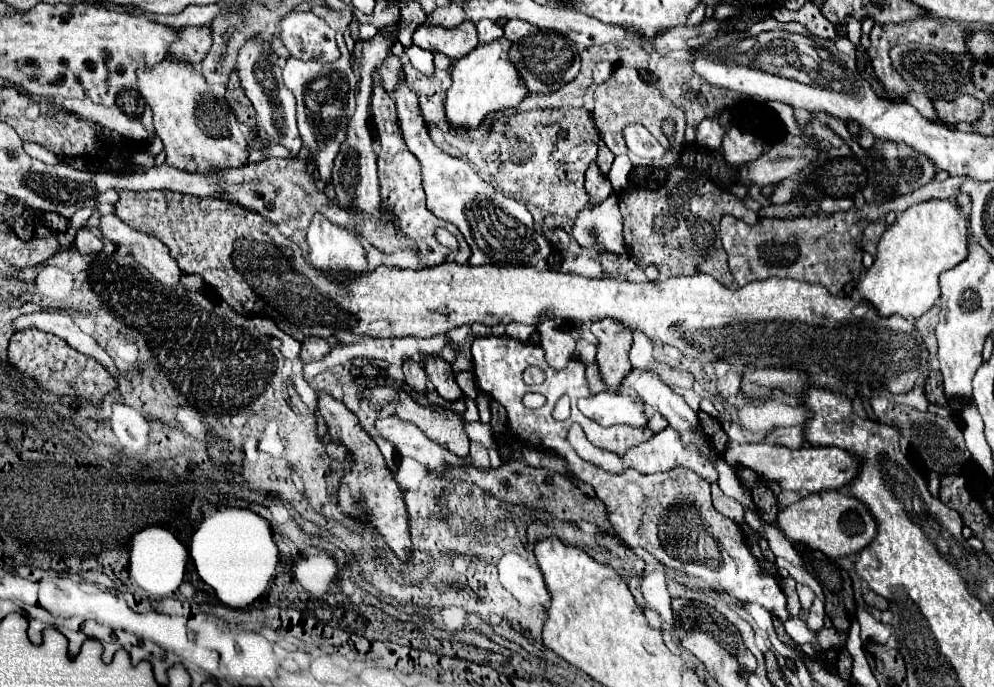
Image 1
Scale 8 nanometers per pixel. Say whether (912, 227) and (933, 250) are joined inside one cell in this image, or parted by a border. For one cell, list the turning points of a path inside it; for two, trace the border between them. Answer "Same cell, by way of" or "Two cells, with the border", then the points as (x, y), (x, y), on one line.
Same cell, by way of (928, 235)

